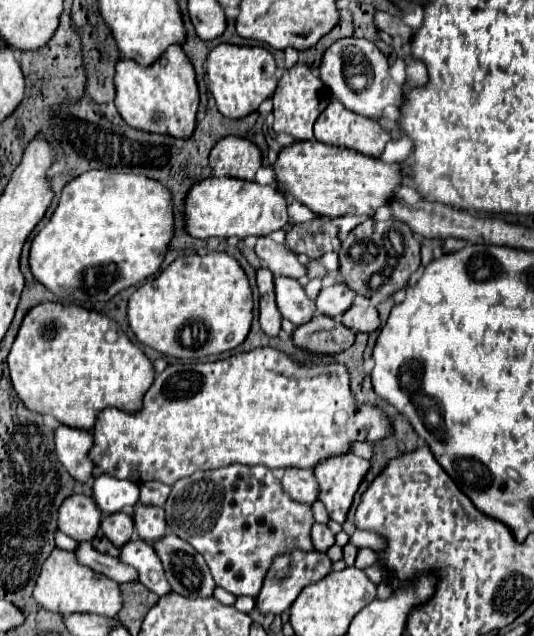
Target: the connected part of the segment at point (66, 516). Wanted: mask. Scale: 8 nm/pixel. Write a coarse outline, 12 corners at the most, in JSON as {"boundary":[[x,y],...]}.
{"boundary":[[69,495],[57,527],[75,541],[99,531],[99,509],[87,495]]}

